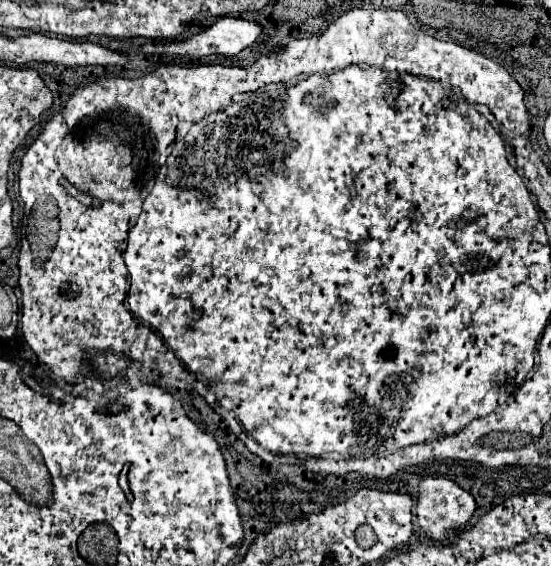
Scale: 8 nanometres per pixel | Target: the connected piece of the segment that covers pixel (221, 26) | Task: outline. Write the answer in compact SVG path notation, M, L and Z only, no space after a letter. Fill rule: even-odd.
M224 16L198 36L192 36L184 42L176 42L176 52L180 56L192 56L192 58L200 58L206 54L236 56L246 46L254 44L262 32L264 28L258 22Z

